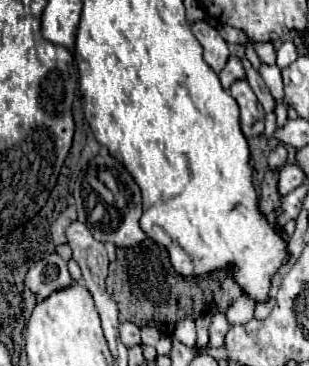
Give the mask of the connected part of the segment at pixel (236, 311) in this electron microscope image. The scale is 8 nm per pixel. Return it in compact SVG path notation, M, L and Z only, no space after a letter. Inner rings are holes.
M242 293L236 301L230 303L226 311L226 319L230 323L248 323L254 317L254 299L250 299L246 293Z

